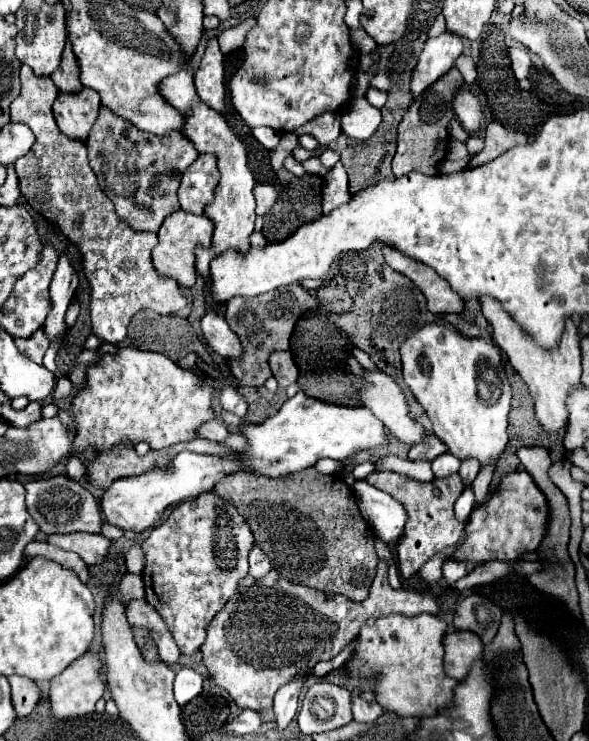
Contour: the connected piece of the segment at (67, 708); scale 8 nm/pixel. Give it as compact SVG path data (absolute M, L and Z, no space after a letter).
M89 651L89 653L85 653L85 657L79 657L77 661L73 661L73 665L69 665L69 669L65 669L57 677L53 677L53 681L49 681L49 685L51 685L51 699L49 701L51 701L53 715L57 719L81 717L81 715L95 711L95 703L105 693L105 681L101 677L101 665L103 665L101 657L95 651Z

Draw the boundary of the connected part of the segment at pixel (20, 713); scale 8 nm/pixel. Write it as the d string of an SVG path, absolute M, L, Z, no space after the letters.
M11 675L9 683L11 683L11 701L17 717L27 717L35 709L41 697L39 687L31 679L19 677L19 675Z

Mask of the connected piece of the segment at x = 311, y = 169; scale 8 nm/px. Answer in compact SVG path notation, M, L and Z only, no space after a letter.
M318 157L304 161L302 167L305 169L306 173L320 174L321 172L321 176L325 176L328 173L328 170L321 164Z

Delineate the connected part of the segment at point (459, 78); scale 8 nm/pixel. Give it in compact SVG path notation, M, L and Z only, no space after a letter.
M453 67L447 75L443 75L437 83L433 83L419 99L415 99L405 113L401 125L399 125L399 141L397 141L397 153L393 157L393 173L395 177L401 177L409 171L419 171L425 175L437 175L439 165L445 157L445 149L449 143L447 125L453 119L453 97L463 87L463 75L457 67Z

